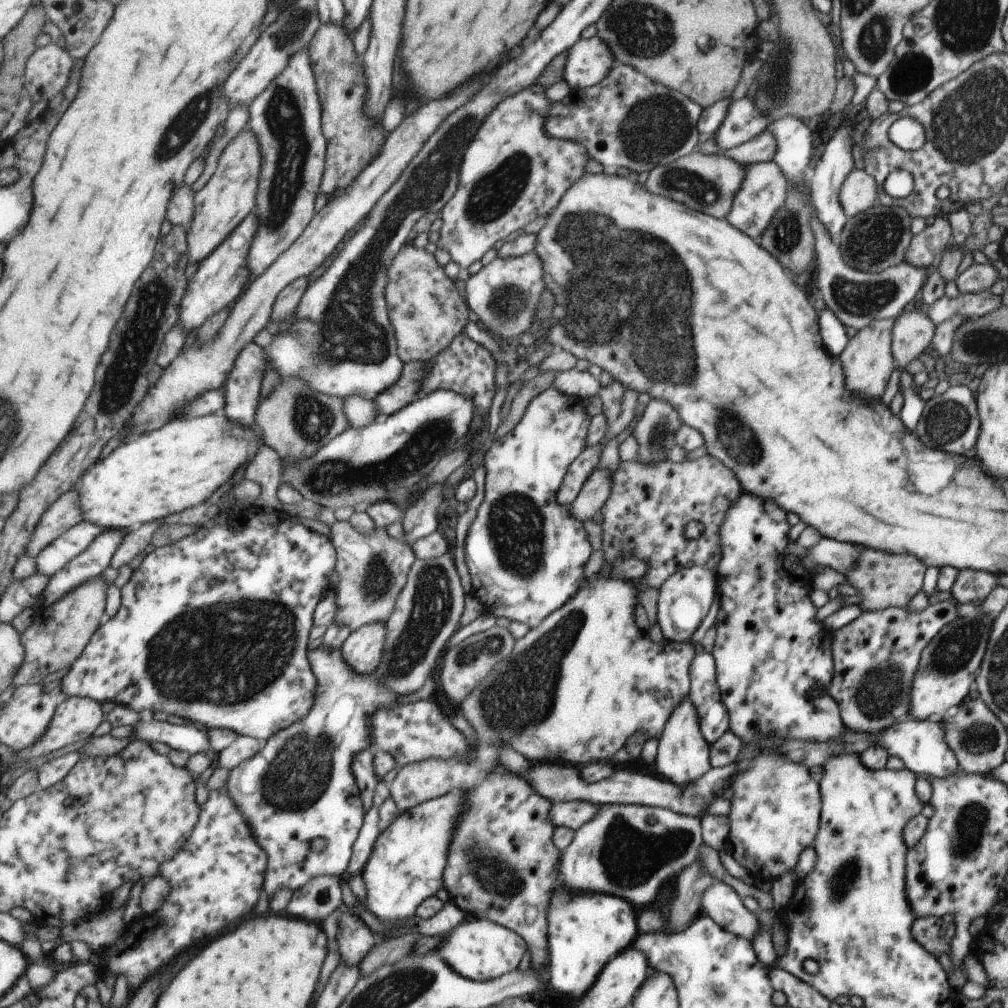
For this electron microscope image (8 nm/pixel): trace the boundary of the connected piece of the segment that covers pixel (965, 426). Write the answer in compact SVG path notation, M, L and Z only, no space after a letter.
M965 385L950 387L942 395L935 395L930 401L925 402L923 414L918 422L916 434L928 448L936 448L950 454L964 454L976 445L980 422L977 403L970 388Z

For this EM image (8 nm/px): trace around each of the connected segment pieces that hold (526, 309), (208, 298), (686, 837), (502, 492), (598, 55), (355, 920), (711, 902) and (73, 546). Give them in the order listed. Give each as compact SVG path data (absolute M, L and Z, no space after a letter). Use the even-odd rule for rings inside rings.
M534 252L506 259L497 257L465 282L465 301L471 315L484 324L494 337L518 336L524 330L529 330L547 286L543 280L543 272L543 261Z
M255 212L230 236L229 240L210 258L201 264L198 273L189 280L189 286L181 305L181 318L179 324L183 325L188 331L188 334L194 332L194 330L202 329L208 320L211 320L214 316L222 313L224 308L228 308L230 304L234 304L244 288L248 288L248 260L251 252L253 241L255 240L256 234L259 232L259 221Z
M606 804L600 808L598 818L586 822L574 834L560 860L560 872L564 872L564 880L560 880L562 890L566 894L602 892L632 900L632 904L652 902L664 882L695 862L703 844L700 818L636 804ZM612 872L616 872L616 888Z
M555 387L532 398L517 426L504 437L496 437L487 446L483 465L486 467L484 501L476 512L464 550L472 576L472 593L487 613L510 621L539 627L551 614L559 610L584 586L584 564L590 556L590 542L582 523L571 516L568 508L558 502L559 488L571 464L584 450L590 416L582 402L566 396Z
M595 35L590 39L579 39L569 50L564 66L563 80L573 91L588 89L600 83L616 63L609 52L609 49Z
M348 910L344 912L340 924L342 928L338 940L342 962L346 960L348 966L358 966L362 962L362 956L370 952L370 948L379 941L379 938L356 913L349 913Z
M714 880L714 884L706 888L702 894L702 910L718 924L724 924L724 929L745 940L754 942L759 933L757 914L749 912L740 896L724 882Z
M85 520L48 545L37 558L37 572L50 574L50 579L62 572L84 554L105 532L106 528Z

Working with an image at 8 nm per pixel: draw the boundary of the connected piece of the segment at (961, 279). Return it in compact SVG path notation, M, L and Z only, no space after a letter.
M967 262L958 273L956 282L960 293L966 295L990 290L998 278L994 266Z

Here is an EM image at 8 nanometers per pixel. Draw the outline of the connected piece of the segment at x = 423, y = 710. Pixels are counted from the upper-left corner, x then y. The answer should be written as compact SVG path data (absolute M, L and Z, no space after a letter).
M428 699L376 710L372 714L372 747L373 752L384 750L392 754L398 768L431 758L466 756L470 750L464 734L452 726L440 708Z

